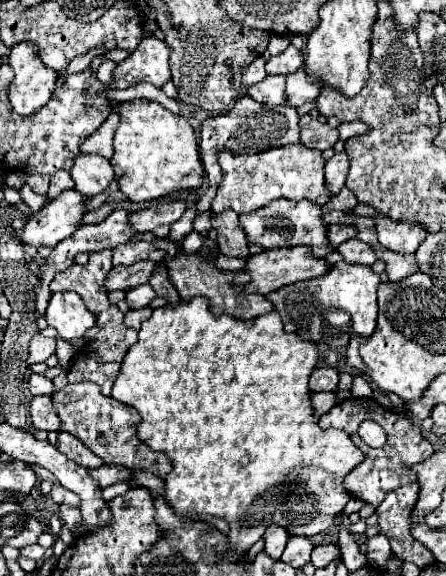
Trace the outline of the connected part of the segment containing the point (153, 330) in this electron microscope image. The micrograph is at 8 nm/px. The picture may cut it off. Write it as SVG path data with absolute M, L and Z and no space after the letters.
M189 299L187 303L177 301L177 303L167 303L163 307L153 309L153 315L141 323L139 329L139 341L129 347L121 371L113 383L113 399L131 405L139 411L143 417L137 435L143 443L147 443L153 451L163 451L167 457L173 461L173 471L165 479L165 499L173 507L177 515L185 513L211 513L217 517L227 519L231 525L229 533L229 543L233 543L239 551L249 551L249 547L261 539L263 531L269 525L281 525L291 531L291 535L303 535L303 537L313 537L321 531L325 531L333 519L343 513L347 501L351 499L349 491L343 487L343 479L353 467L357 467L365 455L361 449L351 441L351 437L345 431L339 429L321 429L319 423L313 419L313 403L311 403L311 389L309 389L309 377L317 369L319 363L319 351L315 341L299 339L293 333L287 333L283 329L283 321L277 311L271 311L267 315L255 317L251 321L241 321L241 319L231 319L229 315L211 315L209 311L209 301L207 299Z

